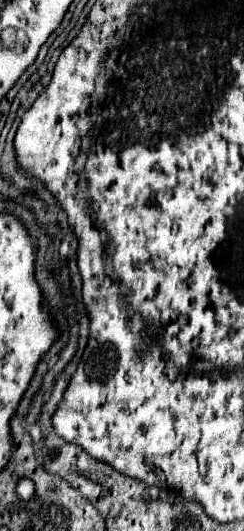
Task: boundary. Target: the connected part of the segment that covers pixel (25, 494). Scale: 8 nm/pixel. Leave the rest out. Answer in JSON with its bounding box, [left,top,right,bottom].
[16,479,34,501]

